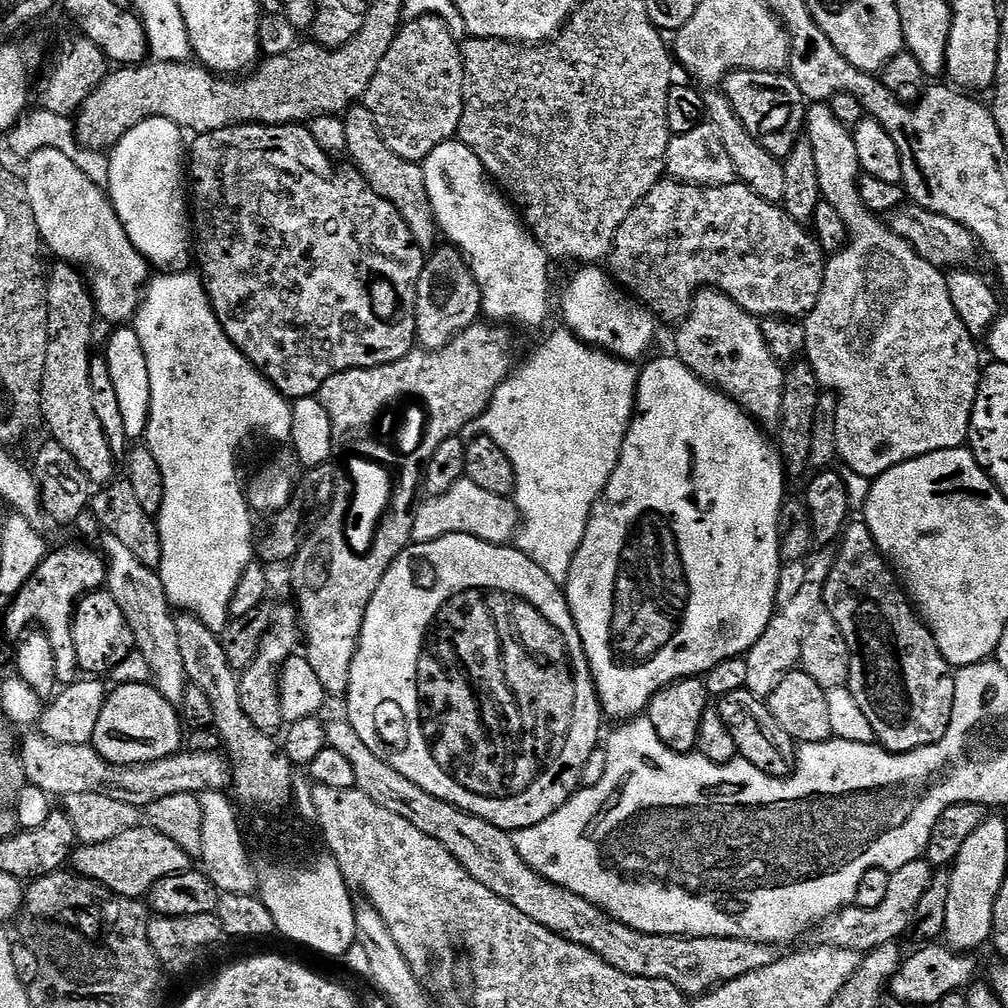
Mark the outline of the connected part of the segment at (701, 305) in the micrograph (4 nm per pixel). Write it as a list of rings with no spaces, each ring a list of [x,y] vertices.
[[[705,288],[692,297],[692,309],[688,315],[679,321],[676,332],[675,355],[696,376],[701,376],[707,384],[720,389],[725,396],[739,404],[753,420],[761,425],[779,425],[782,412],[782,398],[784,390],[785,369],[781,361],[768,348],[767,340],[763,336],[761,321],[752,313],[738,306],[725,292],[718,292],[714,288]]]

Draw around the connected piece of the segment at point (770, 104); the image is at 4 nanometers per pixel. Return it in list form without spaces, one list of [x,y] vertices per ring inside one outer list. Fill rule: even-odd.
[[[758,70],[731,72],[722,81],[722,91],[742,126],[766,151],[783,158],[801,139],[805,131],[806,99],[791,75]]]

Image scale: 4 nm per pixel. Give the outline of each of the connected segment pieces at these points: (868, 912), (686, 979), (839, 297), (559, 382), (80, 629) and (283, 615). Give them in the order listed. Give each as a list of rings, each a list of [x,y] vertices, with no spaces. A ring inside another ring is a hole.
[[[921,858],[914,862],[906,862],[898,871],[891,873],[890,886],[886,886],[886,898],[873,908],[858,908],[849,906],[840,909],[828,919],[820,921],[814,929],[815,943],[834,944],[840,947],[848,947],[857,950],[871,950],[899,941],[904,931],[913,927],[915,910],[926,894],[933,880],[934,868],[927,859]]]
[[[340,718],[333,724],[329,723],[327,729],[328,747],[342,750],[342,754],[350,758],[350,766],[354,766],[356,787],[361,792],[365,792],[392,812],[408,817],[408,821],[418,826],[422,834],[430,834],[442,847],[450,850],[452,857],[474,879],[482,882],[482,886],[522,910],[526,918],[546,926],[551,932],[558,932],[560,936],[573,940],[583,948],[589,948],[610,966],[622,970],[628,976],[642,976],[645,980],[668,980],[685,997],[697,998],[732,979],[770,966],[782,956],[777,945],[763,944],[758,940],[735,940],[717,936],[655,936],[634,930],[620,920],[608,916],[586,898],[564,888],[556,889],[516,853],[509,833],[424,792],[415,779],[404,778],[386,760],[376,756],[374,750],[370,750],[370,746],[362,742],[362,738],[358,738],[354,726],[347,719]],[[520,868],[526,872],[528,880],[520,880]]]
[[[880,236],[850,237],[839,252],[829,255],[824,266],[824,281],[818,294],[814,310],[803,321],[807,354],[806,363],[812,368],[825,389],[836,392],[840,401],[836,404],[836,452],[860,476],[875,478],[886,470],[907,460],[925,456],[931,452],[941,452],[947,448],[959,448],[968,439],[968,427],[972,425],[972,407],[976,401],[976,391],[980,388],[982,363],[976,352],[960,352],[960,332],[965,331],[961,313],[952,305],[948,276],[937,265],[923,260],[900,236],[881,239]]]
[[[567,330],[554,333],[553,336],[550,337],[520,369],[519,368],[520,365],[496,387],[496,392],[492,395],[492,401],[489,402],[488,409],[480,416],[478,427],[480,427],[479,431],[483,433],[483,435],[491,438],[491,440],[504,451],[506,458],[512,464],[514,503],[517,513],[522,517],[522,527],[514,536],[515,546],[524,551],[534,562],[546,570],[546,574],[550,575],[551,578],[559,582],[564,582],[567,581],[568,575],[570,574],[570,566],[572,565],[574,554],[586,534],[586,526],[588,525],[592,508],[603,494],[604,487],[608,485],[610,474],[614,474],[614,470],[616,469],[616,463],[620,457],[620,446],[624,443],[624,435],[628,433],[628,426],[632,423],[634,415],[638,372],[629,361],[621,360],[620,357],[613,356],[611,352],[591,347]]]
[[[107,590],[87,592],[80,597],[72,616],[72,636],[79,671],[84,674],[111,673],[136,648],[135,635],[131,632],[122,607]]]
[[[295,607],[280,608],[273,614],[268,629],[266,627],[263,629],[257,656],[253,658],[248,668],[239,673],[242,710],[246,710],[246,718],[250,718],[250,722],[256,728],[257,733],[276,734],[285,727],[286,713],[284,701],[280,694],[282,673],[284,663],[291,656],[297,655],[301,644],[302,629],[297,609]]]

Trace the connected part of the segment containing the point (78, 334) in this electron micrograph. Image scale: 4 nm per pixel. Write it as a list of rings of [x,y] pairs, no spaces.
[[[56,262],[46,276],[48,286],[48,349],[46,350],[46,370],[42,374],[42,386],[40,387],[40,414],[43,427],[52,431],[52,436],[57,440],[59,447],[68,453],[71,460],[75,456],[94,454],[86,452],[88,448],[84,444],[94,444],[100,440],[88,440],[84,434],[88,432],[86,426],[90,420],[101,420],[96,413],[94,400],[90,400],[91,382],[86,382],[86,376],[90,376],[91,362],[94,355],[92,349],[92,331],[98,323],[98,315],[95,302],[92,299],[89,281],[82,275],[81,269],[70,263]]]

